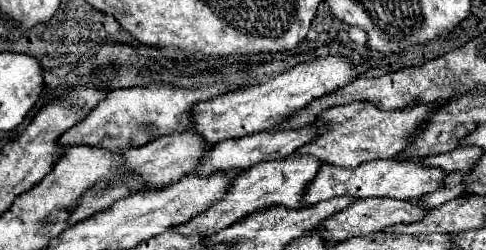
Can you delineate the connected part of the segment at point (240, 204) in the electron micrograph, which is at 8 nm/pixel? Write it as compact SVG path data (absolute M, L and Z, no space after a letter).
M291 154L289 158L255 164L255 168L249 168L247 172L241 172L241 176L235 178L235 182L231 184L229 192L225 194L225 198L221 202L211 206L207 212L195 216L191 222L181 224L179 232L181 234L193 234L193 232L201 232L201 234L211 232L213 234L225 226L231 226L233 222L239 222L247 214L273 206L273 204L281 204L285 208L301 208L307 184L311 184L311 180L315 178L315 174L321 166L323 166L323 162L311 154Z

